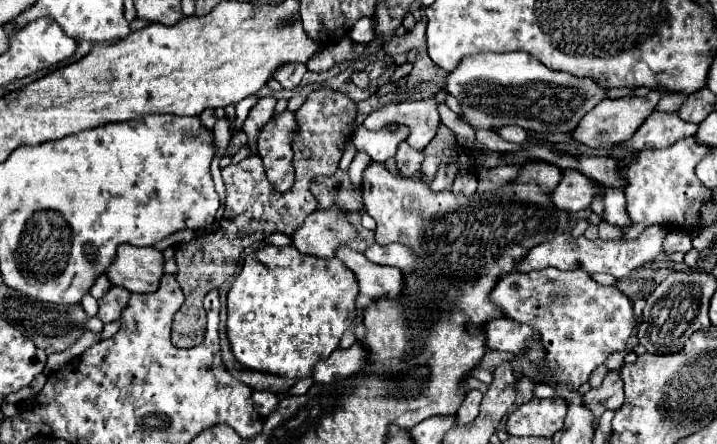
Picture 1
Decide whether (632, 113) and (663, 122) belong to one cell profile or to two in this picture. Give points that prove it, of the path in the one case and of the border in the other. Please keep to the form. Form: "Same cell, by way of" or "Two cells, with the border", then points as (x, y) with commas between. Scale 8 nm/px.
Two cells, with the border (618, 145), (631, 139), (635, 131), (643, 124), (643, 121), (654, 112)

